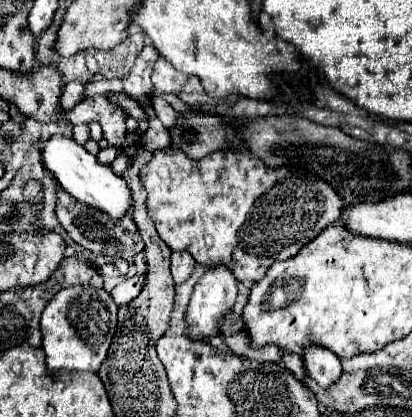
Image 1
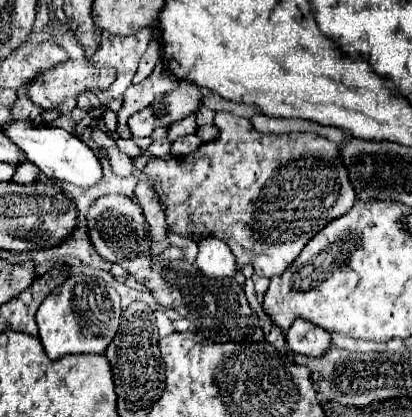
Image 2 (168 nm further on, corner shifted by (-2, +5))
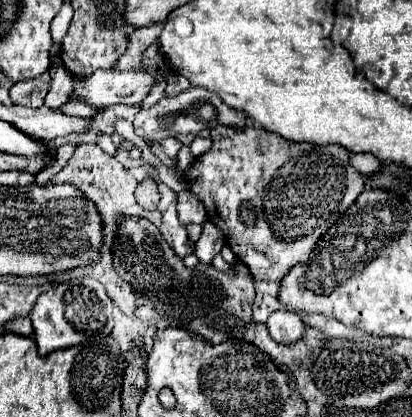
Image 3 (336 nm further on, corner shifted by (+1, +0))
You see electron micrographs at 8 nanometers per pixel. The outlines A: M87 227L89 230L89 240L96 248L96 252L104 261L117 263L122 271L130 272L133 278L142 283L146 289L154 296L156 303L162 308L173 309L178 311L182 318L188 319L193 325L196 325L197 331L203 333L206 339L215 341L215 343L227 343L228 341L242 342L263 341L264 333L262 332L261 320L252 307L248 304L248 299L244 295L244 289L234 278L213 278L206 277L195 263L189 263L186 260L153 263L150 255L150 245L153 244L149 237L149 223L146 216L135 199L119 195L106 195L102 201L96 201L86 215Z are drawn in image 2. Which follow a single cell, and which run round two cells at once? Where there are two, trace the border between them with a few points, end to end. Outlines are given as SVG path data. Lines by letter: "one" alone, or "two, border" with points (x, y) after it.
A: one

